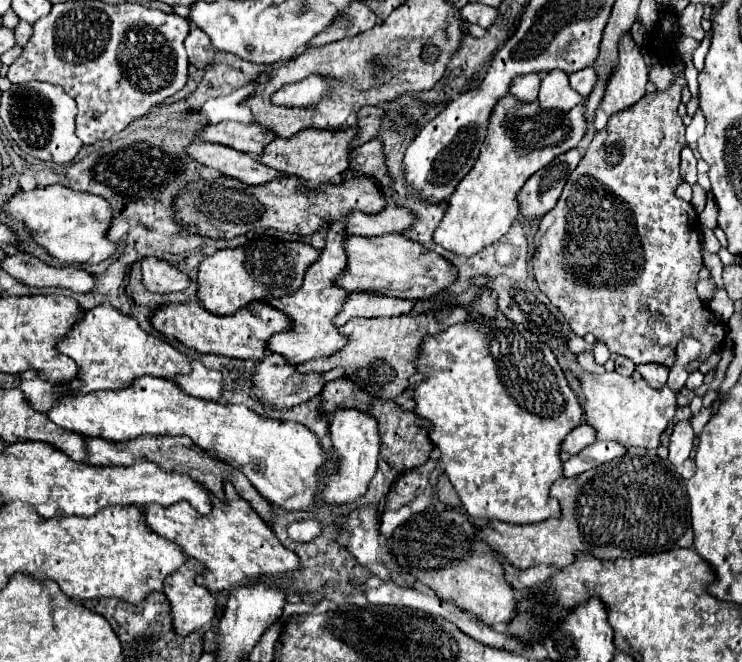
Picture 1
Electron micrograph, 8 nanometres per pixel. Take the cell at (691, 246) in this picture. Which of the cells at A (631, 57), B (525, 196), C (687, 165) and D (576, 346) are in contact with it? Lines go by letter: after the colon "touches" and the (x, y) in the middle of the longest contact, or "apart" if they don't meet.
A: touches (629, 107)
B: touches (562, 189)
C: touches (680, 163)
D: touches (575, 334)

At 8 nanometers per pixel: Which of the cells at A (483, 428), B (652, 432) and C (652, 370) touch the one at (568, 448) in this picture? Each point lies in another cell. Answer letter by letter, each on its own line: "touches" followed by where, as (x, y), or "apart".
A: touches (563, 439)
B: touches (592, 429)
C: apart

